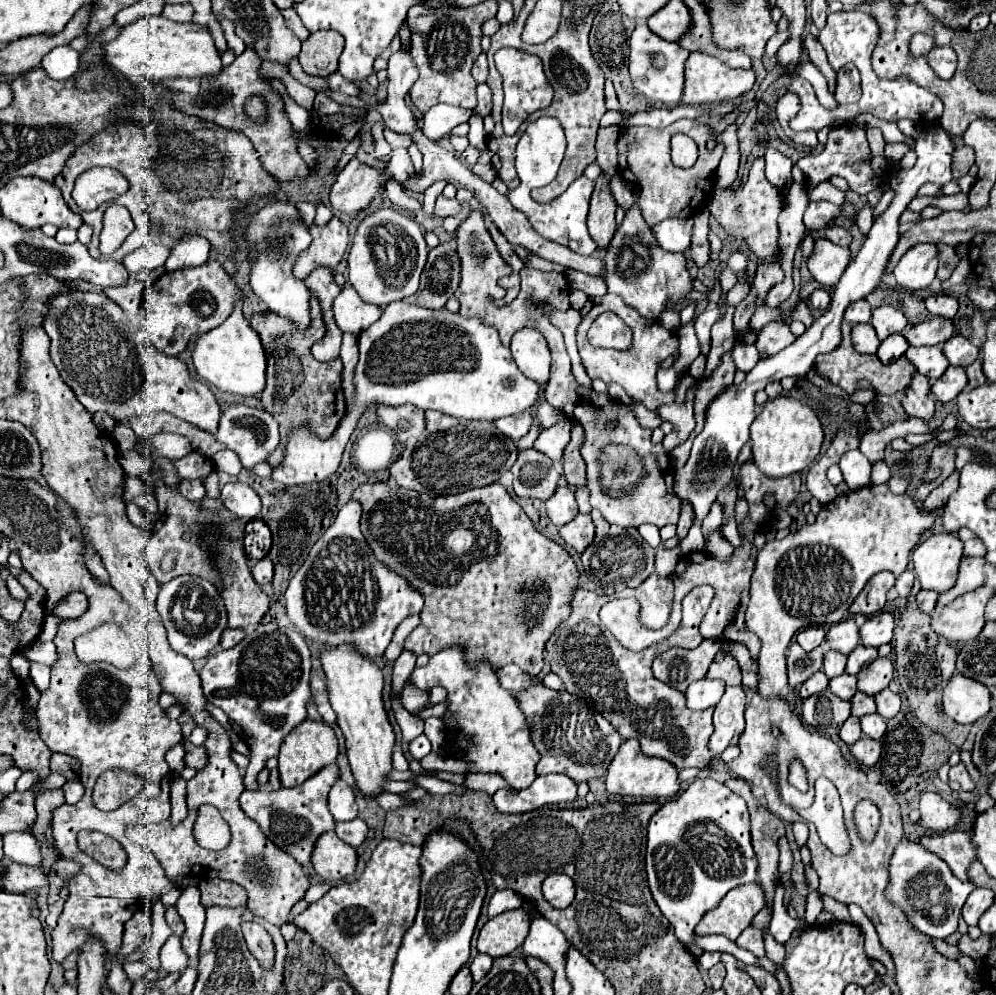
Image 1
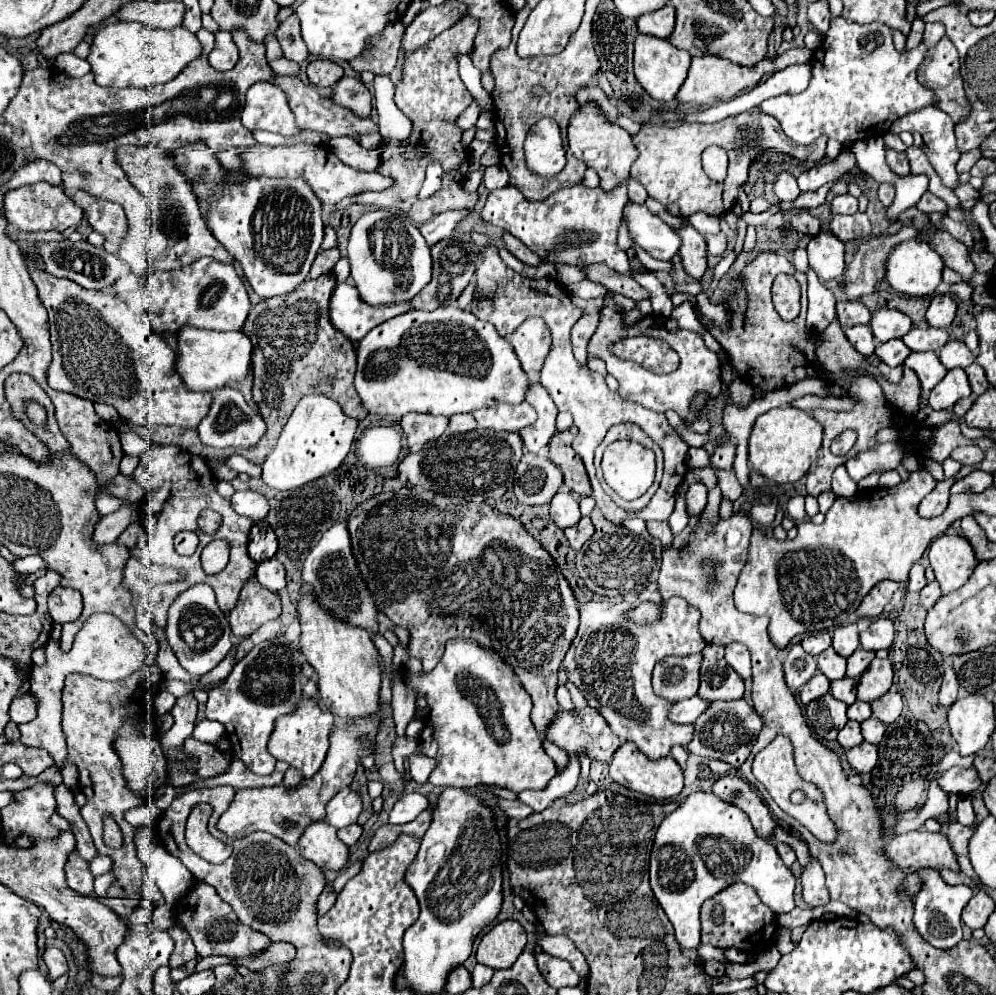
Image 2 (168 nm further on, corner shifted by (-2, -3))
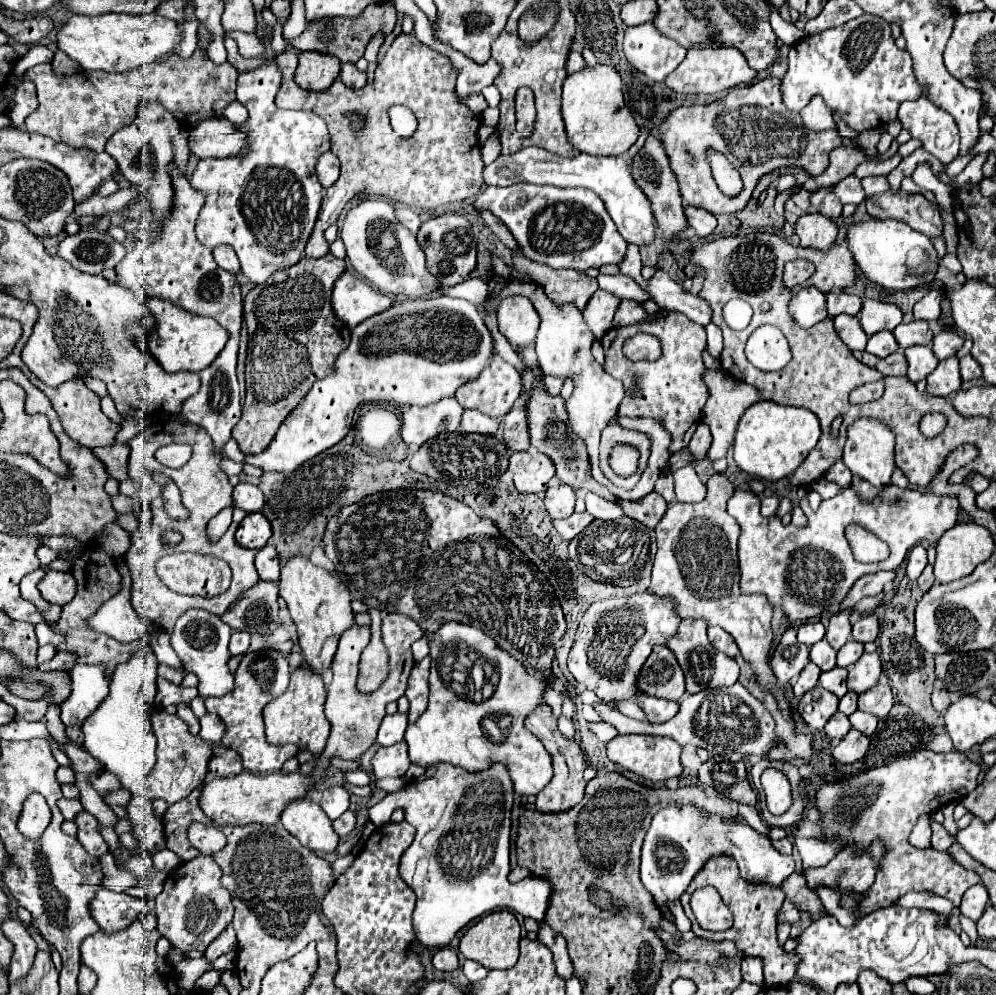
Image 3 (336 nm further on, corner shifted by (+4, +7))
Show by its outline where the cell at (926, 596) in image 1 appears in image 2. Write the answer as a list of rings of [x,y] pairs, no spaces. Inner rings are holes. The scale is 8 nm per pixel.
[[[929,582],[929,584],[921,590],[921,604],[923,604],[923,608],[927,608],[927,610],[929,610],[939,598],[941,598],[939,582]]]

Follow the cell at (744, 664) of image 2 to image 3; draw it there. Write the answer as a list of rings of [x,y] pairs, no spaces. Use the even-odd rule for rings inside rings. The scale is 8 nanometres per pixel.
[[[713,626],[713,628],[707,630],[707,634],[709,634],[711,644],[713,644],[717,650],[721,650],[723,654],[727,654],[727,656],[731,656],[731,658],[735,658],[735,656],[739,654],[739,648],[737,648],[733,636],[729,636],[723,628]]]

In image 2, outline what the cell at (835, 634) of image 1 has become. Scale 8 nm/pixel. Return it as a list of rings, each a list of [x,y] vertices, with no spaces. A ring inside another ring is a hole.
[[[847,624],[847,626],[839,626],[833,632],[833,644],[837,654],[841,654],[843,658],[849,658],[857,648],[859,648],[859,632],[857,632],[857,624]]]

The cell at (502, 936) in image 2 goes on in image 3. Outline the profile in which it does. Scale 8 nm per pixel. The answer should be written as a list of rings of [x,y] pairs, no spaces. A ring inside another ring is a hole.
[[[507,910],[491,912],[487,916],[483,916],[477,924],[473,924],[463,934],[459,950],[463,952],[465,958],[475,960],[475,962],[483,964],[489,970],[493,970],[493,968],[505,970],[505,968],[511,968],[517,962],[517,956],[519,956],[519,932],[521,932],[521,926],[519,926],[517,918],[511,912],[507,912]]]

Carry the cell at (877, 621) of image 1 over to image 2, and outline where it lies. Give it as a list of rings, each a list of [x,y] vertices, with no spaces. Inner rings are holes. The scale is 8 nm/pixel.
[[[877,618],[859,636],[861,636],[861,648],[863,650],[877,652],[881,648],[889,648],[893,642],[893,622],[887,618]]]

